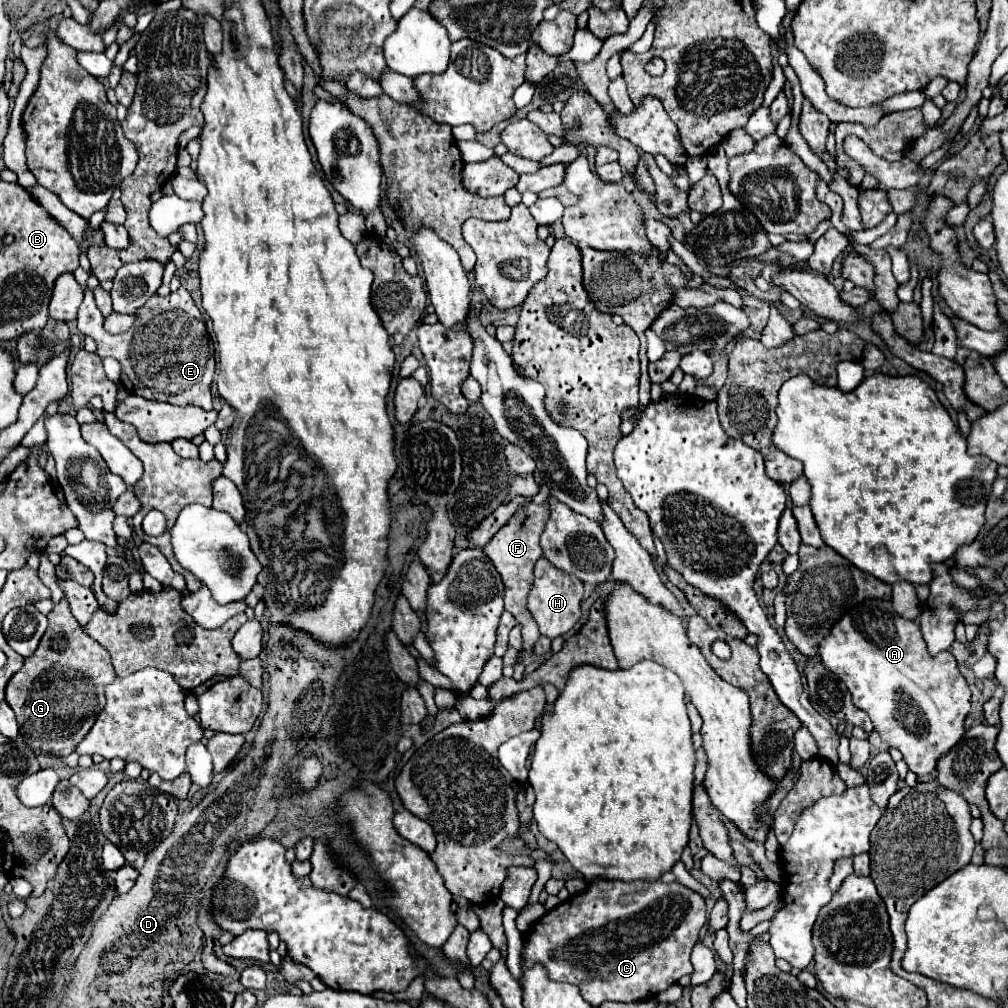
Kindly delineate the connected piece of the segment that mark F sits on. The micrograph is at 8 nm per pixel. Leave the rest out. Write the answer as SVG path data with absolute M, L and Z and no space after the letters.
M528 502L524 506L518 506L518 510L514 512L514 516L484 546L484 554L492 560L494 568L502 576L502 582L504 582L504 588L506 588L506 592L504 592L506 610L522 626L522 642L524 642L522 646L528 652L534 648L534 642L540 638L540 632L538 632L536 620L532 618L532 614L526 608L526 598L528 598L528 592L532 588L532 570L534 570L534 564L542 556L540 536L544 530L544 526L546 526L546 522L548 522L548 518L550 518L550 506L548 506L548 502L544 502L544 504Z

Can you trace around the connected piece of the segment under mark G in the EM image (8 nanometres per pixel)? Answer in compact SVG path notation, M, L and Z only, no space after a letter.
M65 597L48 614L48 622L50 622L48 630L42 636L38 650L24 660L24 666L6 684L6 702L14 710L20 726L20 736L30 748L42 748L46 752L66 756L92 728L98 712L104 708L104 702L106 702L104 686L110 684L116 674L114 674L114 666L110 662L108 650L80 628L80 624L72 616Z

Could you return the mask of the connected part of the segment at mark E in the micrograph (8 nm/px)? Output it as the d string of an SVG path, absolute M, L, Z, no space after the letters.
M180 288L178 292L172 292L168 296L154 294L150 298L150 302L146 302L146 306L136 310L136 314L138 314L138 322L128 332L112 336L103 328L104 317L96 308L92 290L86 290L84 302L80 304L80 310L78 310L78 330L84 336L94 338L98 356L112 356L122 364L120 382L124 384L124 388L130 394L142 396L146 400L160 400L160 402L170 402L170 404L192 402L192 404L202 406L204 410L210 410L212 408L210 384L212 384L212 376L214 376L214 348L212 348L212 340L206 332L204 318L200 314L200 310L196 308L192 296L184 288Z

